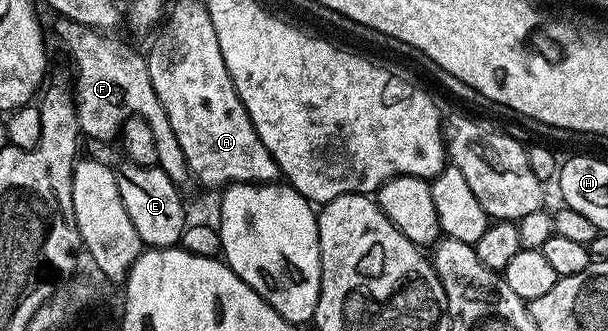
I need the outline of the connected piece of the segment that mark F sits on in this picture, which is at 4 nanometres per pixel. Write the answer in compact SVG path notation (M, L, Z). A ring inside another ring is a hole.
M58 17L56 21L57 34L65 41L65 50L77 73L75 101L82 135L86 139L94 138L97 142L109 142L120 135L121 125L131 115L147 120L147 124L151 124L155 148L159 152L157 165L163 172L167 172L167 176L171 176L177 187L185 188L191 182L187 156L183 156L183 148L179 148L179 140L175 140L171 120L167 120L167 112L163 112L159 96L155 96L146 55L128 46L123 39L113 38L117 36L112 33L92 30L89 26L72 22L70 18Z

